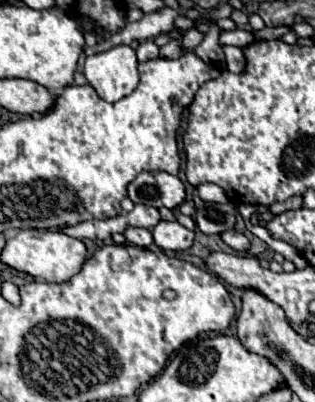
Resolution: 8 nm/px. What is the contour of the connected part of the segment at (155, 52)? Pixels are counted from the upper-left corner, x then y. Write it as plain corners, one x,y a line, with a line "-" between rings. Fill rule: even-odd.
146,40
146,42
140,42
136,54
138,54
140,62
146,62
150,58
158,58
160,56
160,48
152,40

